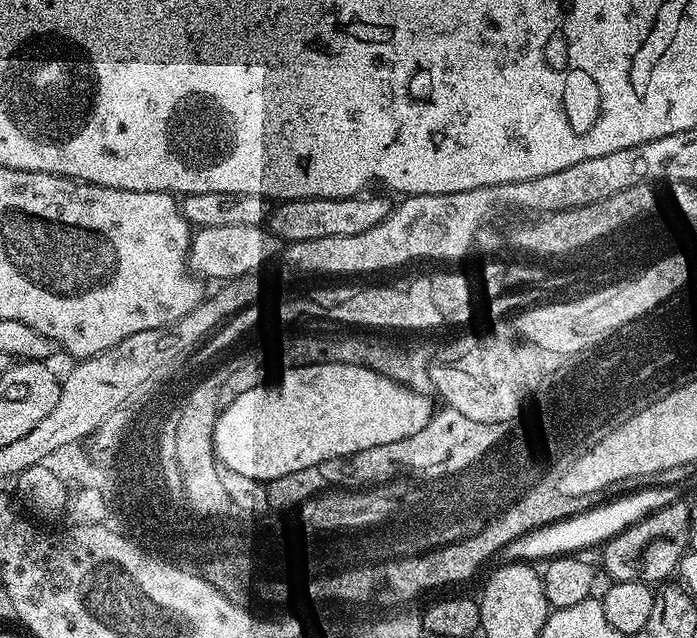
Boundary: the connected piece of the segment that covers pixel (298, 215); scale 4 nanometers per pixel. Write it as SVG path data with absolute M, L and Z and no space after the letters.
M357 194L337 200L310 198L309 200L286 200L277 203L270 212L270 230L275 236L288 242L362 234L375 224L381 224L390 211L390 203L388 204L386 197L368 195Z

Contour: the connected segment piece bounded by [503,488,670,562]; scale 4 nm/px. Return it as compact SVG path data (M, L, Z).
M645 488L632 492L629 496L609 500L608 503L599 504L598 507L591 508L589 512L572 516L569 520L559 520L544 528L535 528L532 532L527 532L522 538L507 544L503 555L512 562L537 562L536 560L544 562L553 556L583 553L583 548L592 548L595 544L603 545L613 536L617 536L623 528L638 523L641 518L650 515L651 512L665 508L670 503L668 494L670 494L668 488Z

